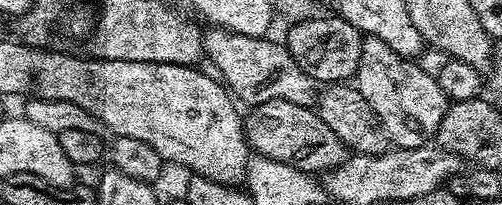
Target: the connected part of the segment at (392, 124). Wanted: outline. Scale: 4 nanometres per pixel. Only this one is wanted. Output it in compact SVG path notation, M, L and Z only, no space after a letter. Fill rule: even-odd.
M368 36L362 37L359 68L355 75L357 91L363 96L363 100L367 100L367 104L371 104L375 116L379 116L390 143L403 150L419 148L430 140L436 139L437 129L450 103L450 98L444 94L436 77L432 73L429 75L419 63L420 61L412 58L399 56L399 52L395 52L395 48L391 48L391 44L383 44L383 40Z

